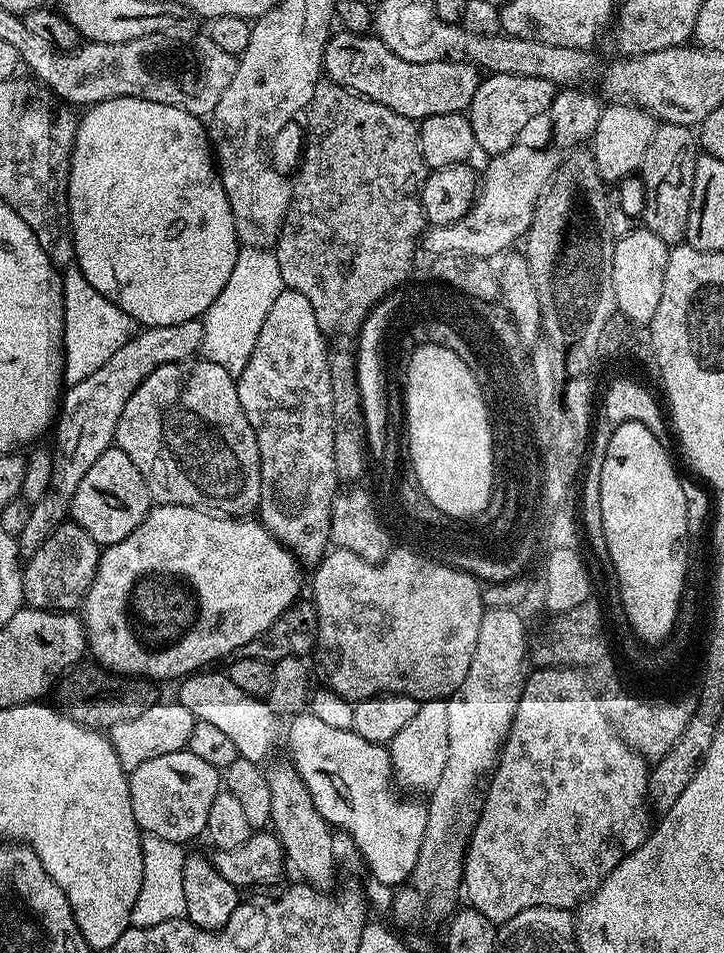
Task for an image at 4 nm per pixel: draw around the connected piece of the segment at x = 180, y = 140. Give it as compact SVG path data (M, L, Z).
M110 98L87 109L85 116L79 117L76 125L76 137L72 147L72 161L68 175L68 213L72 219L72 241L76 251L75 267L80 273L114 306L126 310L137 325L145 328L154 326L174 326L178 322L199 320L204 311L222 294L222 286L226 286L226 278L230 278L230 270L234 270L236 255L242 247L236 239L236 227L230 210L230 202L226 198L226 190L220 181L220 173L214 163L214 153L203 119L178 106L166 106L162 102L150 102L142 98Z

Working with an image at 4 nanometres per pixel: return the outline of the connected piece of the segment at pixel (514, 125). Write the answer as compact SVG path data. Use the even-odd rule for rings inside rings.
M488 74L481 79L480 84L474 90L474 98L470 102L470 106L466 109L466 115L470 126L474 130L474 138L476 139L477 149L482 153L488 152L489 157L502 154L506 150L510 150L513 144L521 139L520 136L524 132L524 127L531 122L535 116L540 116L549 111L552 107L552 100L556 97L557 85L546 82L546 78L526 78L518 74Z

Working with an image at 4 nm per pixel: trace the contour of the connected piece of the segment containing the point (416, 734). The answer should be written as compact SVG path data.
M447 700L421 702L418 706L418 714L414 714L414 718L407 723L403 730L398 730L398 734L394 734L391 744L387 745L388 753L392 759L395 783L405 793L431 793L432 789L436 787L438 778L442 778L442 770L446 770L446 758L450 755L447 709Z

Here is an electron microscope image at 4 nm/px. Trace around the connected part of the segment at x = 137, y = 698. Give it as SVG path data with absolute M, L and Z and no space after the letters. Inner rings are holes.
M92 662L69 668L58 681L58 707L65 716L87 728L111 730L118 722L139 718L158 702L157 685L147 678L113 674Z

